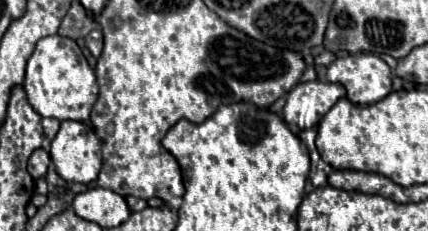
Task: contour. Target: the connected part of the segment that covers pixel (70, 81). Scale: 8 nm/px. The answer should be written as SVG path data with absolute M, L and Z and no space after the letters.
M61 35L43 37L37 43L27 63L27 75L25 75L23 87L27 93L29 105L41 117L53 117L59 121L69 121L69 119L87 121L99 93L95 71L89 67L79 45L73 39L67 39Z

